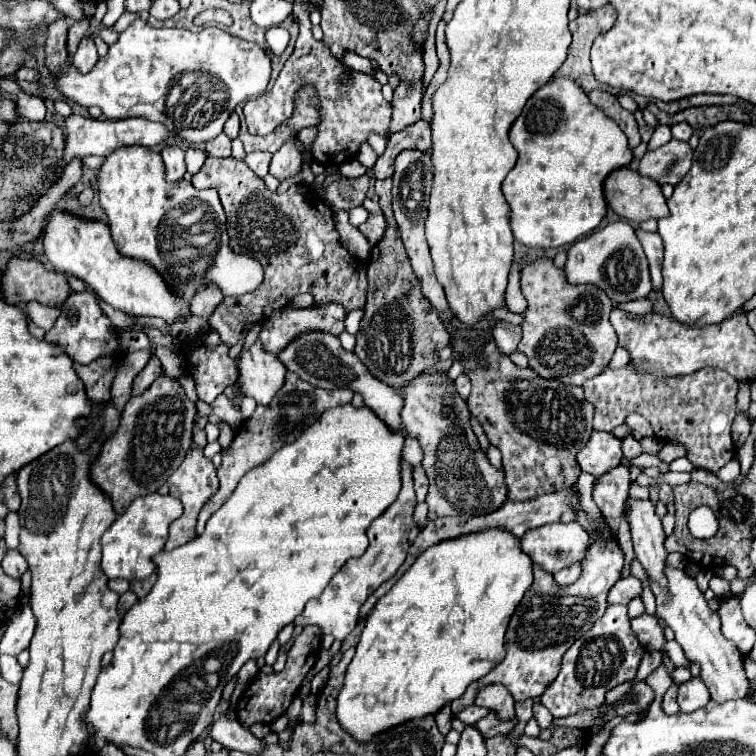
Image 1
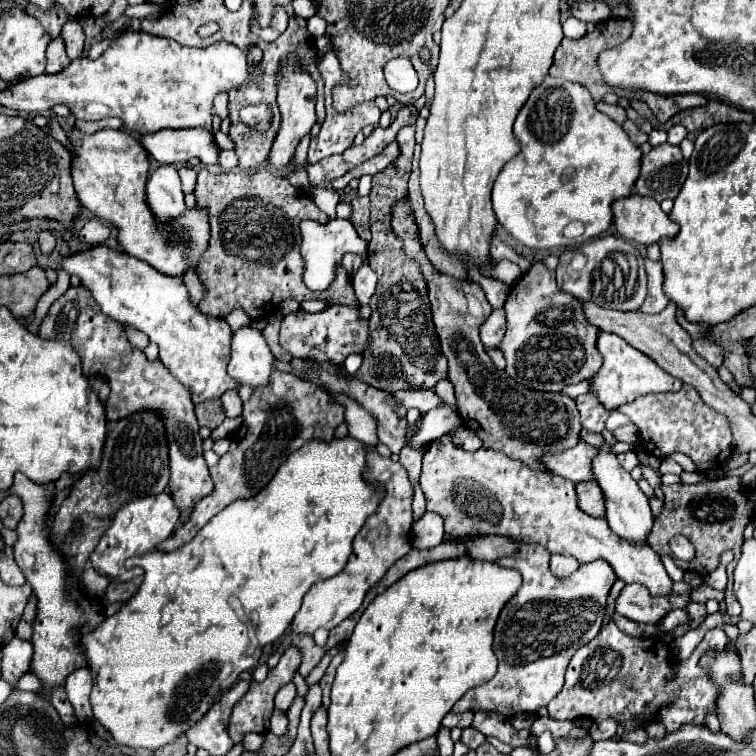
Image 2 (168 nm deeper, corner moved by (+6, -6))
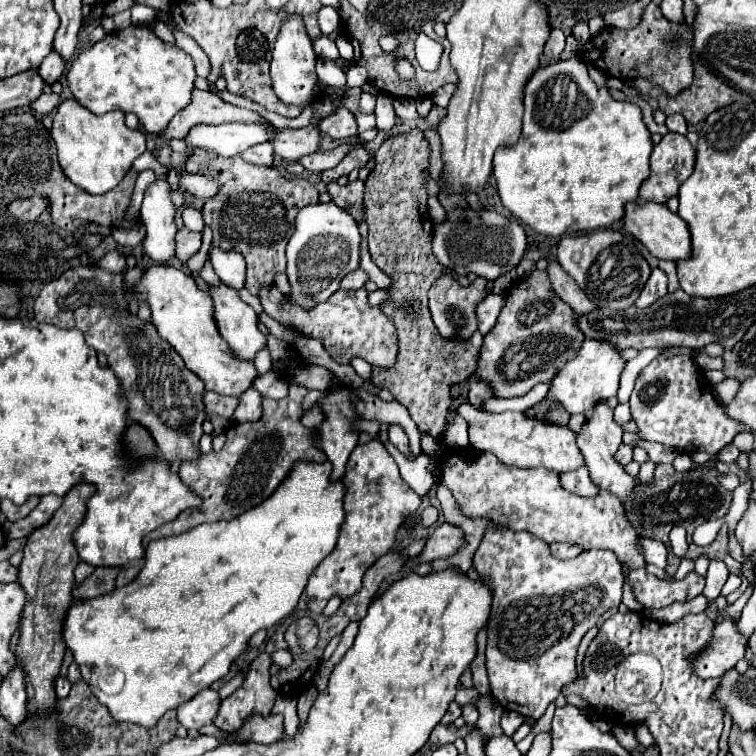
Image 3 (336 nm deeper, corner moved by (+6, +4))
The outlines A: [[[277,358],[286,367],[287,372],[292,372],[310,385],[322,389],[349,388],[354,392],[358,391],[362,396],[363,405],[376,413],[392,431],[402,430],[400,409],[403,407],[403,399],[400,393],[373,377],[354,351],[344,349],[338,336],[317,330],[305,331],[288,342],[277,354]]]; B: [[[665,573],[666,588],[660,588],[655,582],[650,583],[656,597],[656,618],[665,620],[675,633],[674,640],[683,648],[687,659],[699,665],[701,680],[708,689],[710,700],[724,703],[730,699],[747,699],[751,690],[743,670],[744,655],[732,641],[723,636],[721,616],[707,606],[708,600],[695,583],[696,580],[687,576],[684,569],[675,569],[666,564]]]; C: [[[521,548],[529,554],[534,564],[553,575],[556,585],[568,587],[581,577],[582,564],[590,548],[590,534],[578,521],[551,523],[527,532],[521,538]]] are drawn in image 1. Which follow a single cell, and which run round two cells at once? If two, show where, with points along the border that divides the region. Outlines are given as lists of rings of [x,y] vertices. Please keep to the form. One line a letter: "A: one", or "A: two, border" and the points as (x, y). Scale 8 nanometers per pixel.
A: one
B: one
C: two, border (581, 564), (574, 563), (565, 568), (560, 568), (553, 575)

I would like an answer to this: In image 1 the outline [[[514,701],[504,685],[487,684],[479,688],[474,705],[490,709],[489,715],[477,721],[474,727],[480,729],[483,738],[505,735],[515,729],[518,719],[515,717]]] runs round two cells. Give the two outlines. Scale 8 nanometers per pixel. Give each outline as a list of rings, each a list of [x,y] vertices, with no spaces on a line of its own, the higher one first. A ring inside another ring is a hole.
[[[487,684],[479,688],[475,696],[474,705],[487,707],[490,712],[495,712],[498,717],[504,720],[516,718],[514,701],[511,693],[504,685]]]
[[[490,712],[489,715],[486,715],[483,719],[477,721],[474,727],[480,729],[483,738],[499,735],[507,736],[515,729],[515,726],[518,723],[517,721],[517,718],[504,720],[498,717],[495,712]]]

